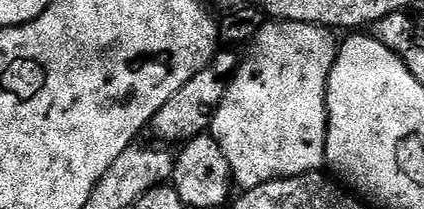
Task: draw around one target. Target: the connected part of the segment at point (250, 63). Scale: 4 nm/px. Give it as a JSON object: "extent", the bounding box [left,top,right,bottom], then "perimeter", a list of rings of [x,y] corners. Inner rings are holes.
{"extent":[209,21,339,191],"perimeter":[[[269,21],[261,28],[257,38],[253,40],[248,48],[249,56],[240,60],[237,72],[234,73],[232,81],[229,82],[227,93],[219,105],[219,109],[212,119],[209,134],[223,150],[228,164],[232,167],[234,184],[241,191],[255,189],[255,185],[263,185],[267,181],[276,179],[290,179],[296,175],[307,175],[317,173],[325,167],[325,142],[327,141],[327,129],[329,128],[329,114],[327,113],[327,81],[331,69],[337,60],[337,49],[339,39],[336,39],[334,32],[328,27],[311,25],[310,23],[290,23],[288,21]]]}

